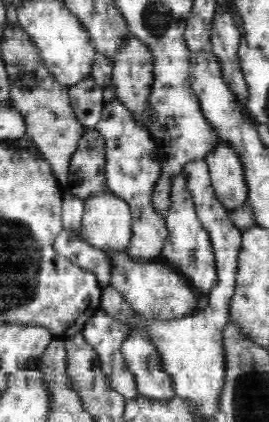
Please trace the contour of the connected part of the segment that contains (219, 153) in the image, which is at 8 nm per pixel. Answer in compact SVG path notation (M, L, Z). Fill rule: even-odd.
M219 144L206 156L210 181L219 203L228 212L247 207L248 188L241 159L228 144Z

